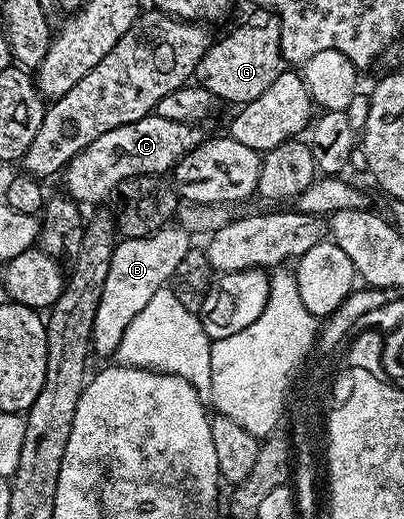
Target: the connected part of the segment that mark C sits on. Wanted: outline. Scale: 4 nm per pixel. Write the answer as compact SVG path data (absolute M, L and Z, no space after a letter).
M150 115L106 131L68 163L66 196L86 207L94 201L105 200L110 193L112 196L120 183L130 177L170 174L185 154L204 141L205 133L199 129L202 128L185 121Z

